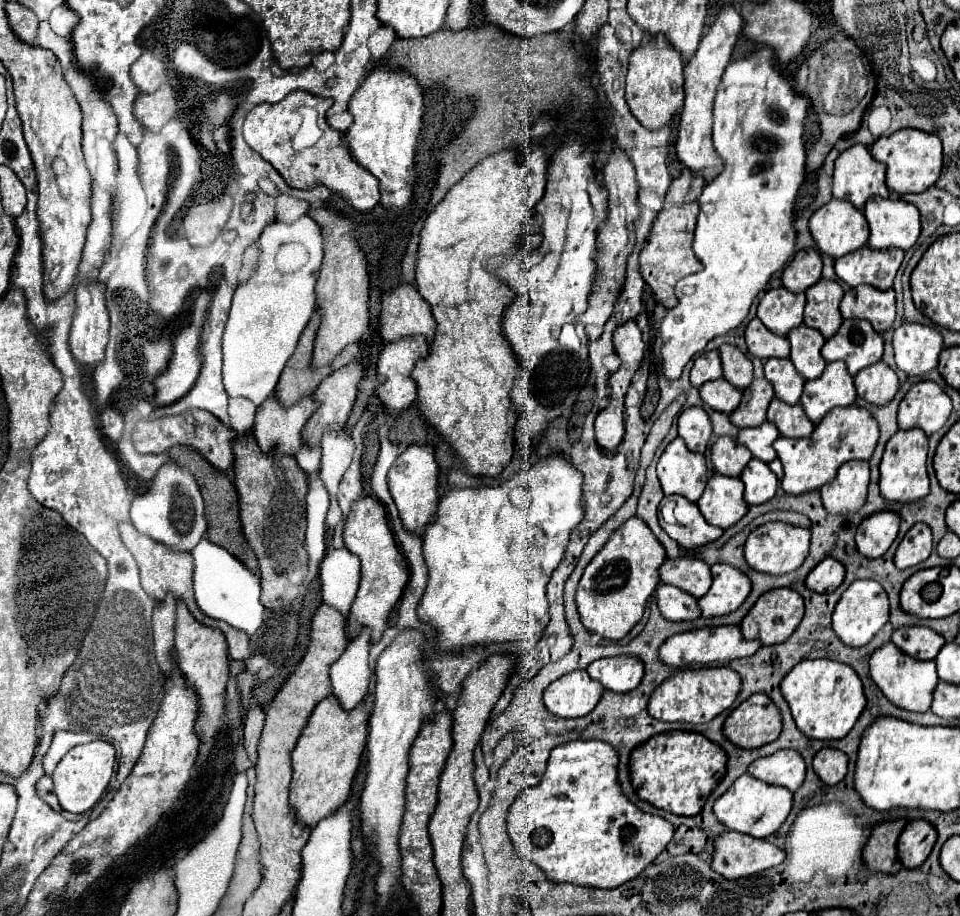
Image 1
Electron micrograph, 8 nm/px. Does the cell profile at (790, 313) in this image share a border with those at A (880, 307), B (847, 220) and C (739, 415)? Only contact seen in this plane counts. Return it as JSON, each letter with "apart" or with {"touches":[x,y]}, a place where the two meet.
{"A":"apart","B":"apart","C":"apart"}

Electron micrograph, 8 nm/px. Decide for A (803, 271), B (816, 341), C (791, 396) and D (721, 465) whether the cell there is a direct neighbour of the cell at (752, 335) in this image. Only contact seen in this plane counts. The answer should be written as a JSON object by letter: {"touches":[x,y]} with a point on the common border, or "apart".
{"A":"apart","B":{"touches":[789,344]},"C":{"touches":[776,357]},"D":"apart"}

